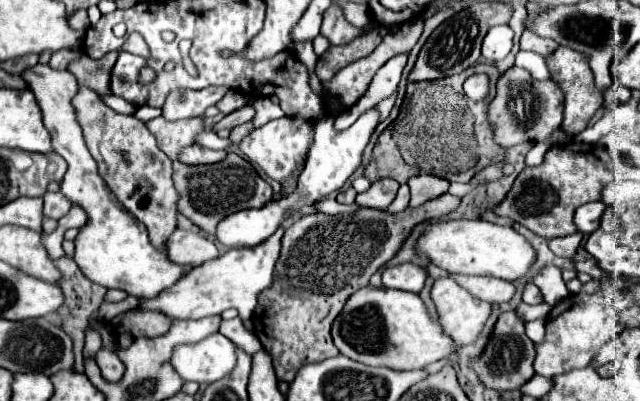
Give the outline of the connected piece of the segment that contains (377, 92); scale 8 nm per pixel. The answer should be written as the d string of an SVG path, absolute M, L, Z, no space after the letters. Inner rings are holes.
M405 54L391 58L391 60L375 74L371 86L369 86L367 92L361 96L361 100L359 100L349 112L339 114L339 116L335 118L335 128L337 128L337 130L349 128L363 112L367 112L369 108L373 108L373 106L375 106L377 102L381 102L383 98L391 96L393 90L397 88L399 80L401 80L401 72L403 72L405 64L407 64Z

